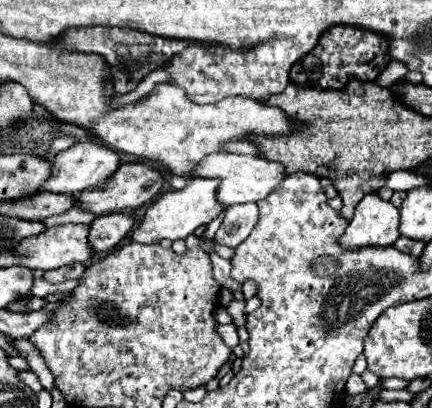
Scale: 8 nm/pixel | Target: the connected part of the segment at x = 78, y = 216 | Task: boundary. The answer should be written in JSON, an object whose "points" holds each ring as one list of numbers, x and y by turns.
{"points":[[74,207,64,214,48,217,42,222,47,228,50,228,68,223,90,224,96,217,98,216,92,213,84,212,81,209]]}

